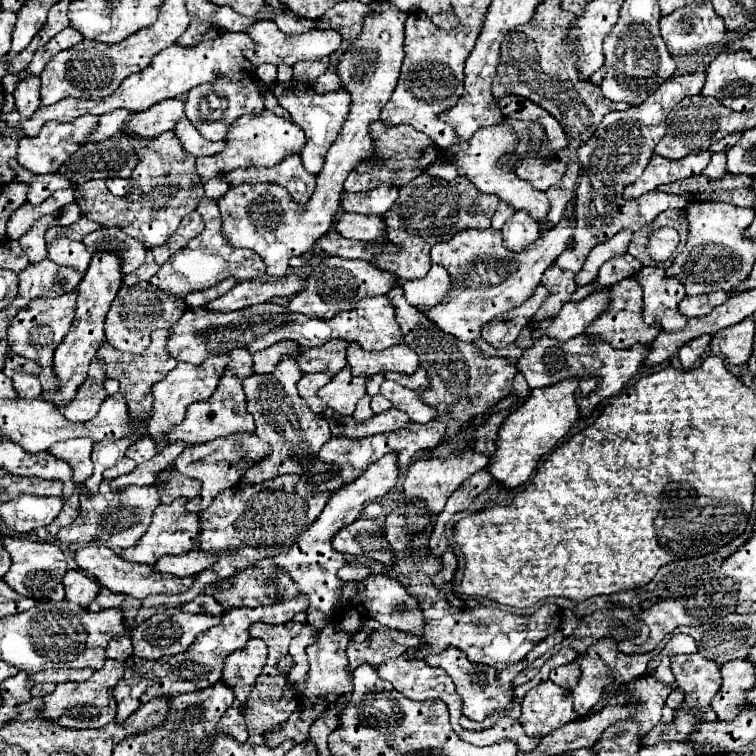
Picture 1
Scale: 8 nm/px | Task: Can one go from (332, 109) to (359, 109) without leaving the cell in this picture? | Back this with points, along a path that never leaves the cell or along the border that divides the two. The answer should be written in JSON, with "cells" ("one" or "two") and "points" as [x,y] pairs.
{"cells":"two","points":[[316,177],[324,167],[326,154],[334,140],[338,138],[342,124],[344,124],[349,114],[351,96],[344,89],[341,89]]}

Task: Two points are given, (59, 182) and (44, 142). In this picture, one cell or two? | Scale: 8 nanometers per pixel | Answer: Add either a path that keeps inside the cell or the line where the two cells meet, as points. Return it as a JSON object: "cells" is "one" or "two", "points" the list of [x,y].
{"cells":"two","points":[[14,162],[17,162],[19,164],[19,167],[25,168],[26,170],[33,172],[35,175],[48,175],[51,173],[55,173]]}

